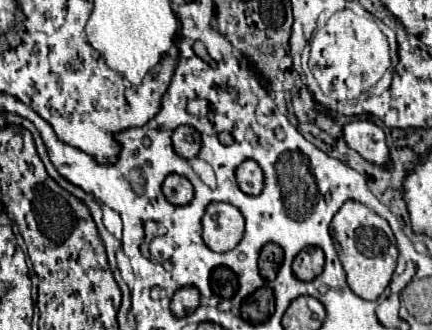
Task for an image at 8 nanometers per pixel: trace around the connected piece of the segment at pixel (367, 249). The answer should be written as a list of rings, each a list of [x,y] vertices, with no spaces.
[[[345,201],[331,221],[331,235],[351,291],[363,299],[379,299],[387,289],[397,265],[397,243],[389,223],[363,203]]]

